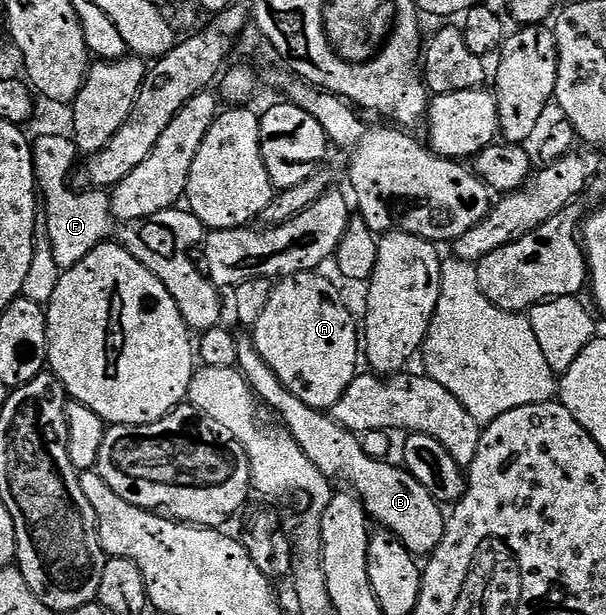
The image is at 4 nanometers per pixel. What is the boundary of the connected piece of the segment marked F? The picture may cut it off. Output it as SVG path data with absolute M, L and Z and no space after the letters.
M58 135L39 136L32 141L33 165L39 200L47 220L47 233L51 240L51 251L61 270L75 266L91 254L91 250L106 243L115 227L110 193L105 190L84 190L76 192L69 185L69 175L73 172L73 163L79 159L77 145L72 139Z

